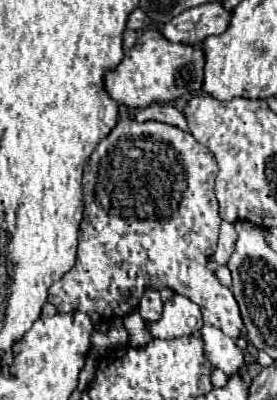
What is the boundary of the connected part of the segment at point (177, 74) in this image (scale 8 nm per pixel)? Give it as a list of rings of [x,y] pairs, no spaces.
[[[146,30],[134,48],[124,54],[124,60],[106,74],[104,84],[108,94],[124,106],[144,108],[154,102],[168,102],[180,96],[192,96],[202,90],[204,84],[204,48],[202,44],[176,44],[162,36],[160,30]]]

